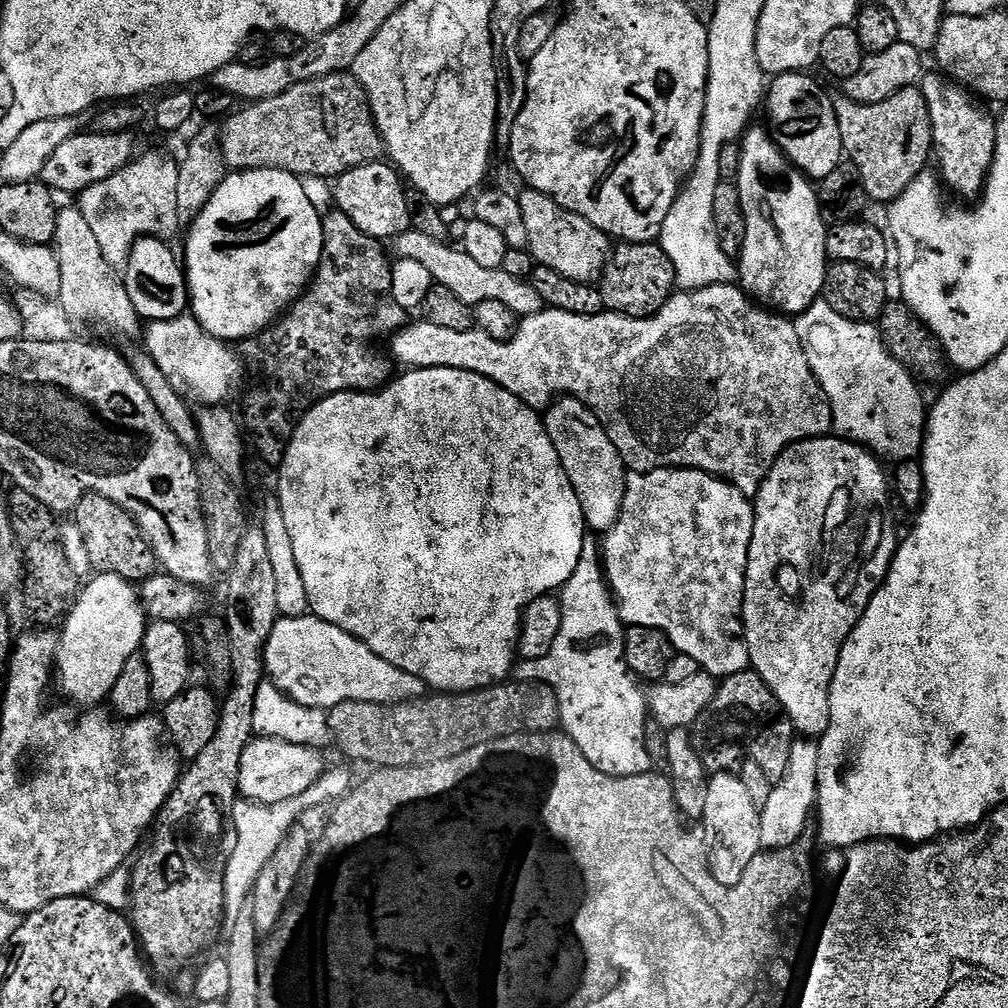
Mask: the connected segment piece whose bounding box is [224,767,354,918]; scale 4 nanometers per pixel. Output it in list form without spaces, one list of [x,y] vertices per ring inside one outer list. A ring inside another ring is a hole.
[[[329,767],[321,774],[320,780],[310,786],[301,796],[290,798],[278,804],[256,804],[253,800],[237,799],[232,808],[232,821],[236,823],[236,845],[228,859],[226,876],[224,878],[224,907],[229,917],[234,917],[242,909],[244,903],[250,900],[252,888],[258,881],[263,867],[274,856],[275,851],[289,836],[292,828],[298,824],[300,815],[307,808],[316,808],[319,804],[331,805],[348,795],[354,787],[354,779],[344,768]]]

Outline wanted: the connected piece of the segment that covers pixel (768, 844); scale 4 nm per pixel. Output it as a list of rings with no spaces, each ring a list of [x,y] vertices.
[[[810,738],[795,739],[791,746],[790,762],[782,780],[777,781],[760,813],[759,845],[767,851],[793,847],[803,834],[808,818],[817,805],[818,762],[820,747]]]

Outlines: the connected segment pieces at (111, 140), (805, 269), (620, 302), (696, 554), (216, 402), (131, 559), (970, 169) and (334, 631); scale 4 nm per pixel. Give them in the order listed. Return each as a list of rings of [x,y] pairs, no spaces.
[[[95,130],[81,131],[80,135],[72,136],[66,142],[62,142],[62,146],[58,146],[58,150],[54,150],[54,154],[50,154],[50,162],[46,162],[39,179],[56,194],[84,192],[90,186],[110,178],[110,174],[122,170],[134,159],[138,152],[134,137],[132,132],[102,134]]]
[[[749,127],[739,141],[740,169],[734,183],[740,190],[746,218],[744,248],[738,257],[738,284],[753,301],[789,318],[821,299],[828,273],[828,229],[820,213],[813,181],[793,168],[767,127]]]
[[[656,242],[617,243],[600,274],[598,287],[607,311],[617,312],[620,316],[637,318],[656,315],[656,311],[677,291],[674,266]]]
[[[659,468],[649,472],[632,472],[625,482],[625,494],[621,510],[611,529],[603,533],[602,563],[604,579],[612,593],[614,608],[619,619],[628,626],[650,626],[662,630],[670,638],[673,649],[679,655],[694,658],[701,670],[717,678],[727,678],[747,672],[750,668],[748,647],[744,641],[744,591],[746,590],[746,566],[750,554],[750,538],[754,534],[754,504],[742,494],[729,480],[721,480],[708,472],[693,468]]]
[[[191,314],[173,320],[154,320],[143,329],[143,351],[162,370],[162,374],[175,388],[183,390],[189,397],[197,396],[204,406],[220,406],[232,396],[240,384],[240,364],[236,361],[235,347],[214,338]]]
[[[93,492],[83,496],[74,510],[74,523],[78,530],[82,530],[82,538],[86,538],[86,550],[90,550],[90,562],[97,573],[114,574],[133,582],[143,582],[157,575],[156,556],[138,530],[134,518],[130,518],[122,506],[110,502],[110,498]]]
[[[925,71],[918,87],[926,98],[926,110],[930,110],[934,164],[940,167],[938,176],[943,187],[953,188],[960,196],[979,197],[992,168],[996,149],[996,116],[988,113],[983,108],[985,105],[963,84],[939,71]]]
[[[315,614],[306,616],[285,616],[276,621],[274,630],[264,647],[264,666],[266,676],[281,692],[285,692],[294,702],[307,708],[331,710],[334,706],[346,702],[366,702],[367,704],[405,704],[408,700],[419,700],[425,695],[426,685],[414,678],[414,674],[406,674],[398,670],[386,658],[376,656],[358,638],[354,638],[346,630],[321,620]]]

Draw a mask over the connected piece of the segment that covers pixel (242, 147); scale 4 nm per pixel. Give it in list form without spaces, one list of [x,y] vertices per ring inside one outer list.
[[[335,72],[321,80],[307,80],[290,86],[282,94],[265,100],[245,103],[244,108],[233,111],[223,121],[220,133],[220,149],[224,163],[232,170],[250,168],[277,168],[293,176],[329,176],[335,178],[363,164],[377,163],[385,155],[384,140],[372,121],[368,95],[356,77],[348,72]]]

